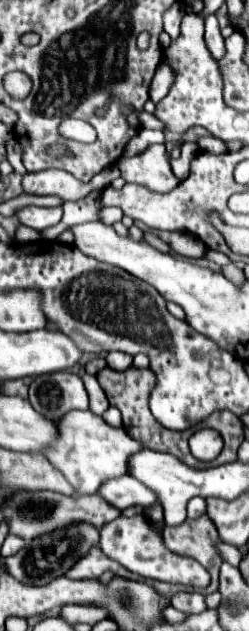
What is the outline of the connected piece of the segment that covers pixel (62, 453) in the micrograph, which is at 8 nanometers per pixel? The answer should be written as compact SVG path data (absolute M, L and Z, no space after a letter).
M72 410L60 422L56 422L56 442L44 450L44 456L68 478L76 494L96 494L100 484L108 478L124 476L126 462L134 452L140 452L142 446L126 434L124 428L108 426L100 416L92 412Z

